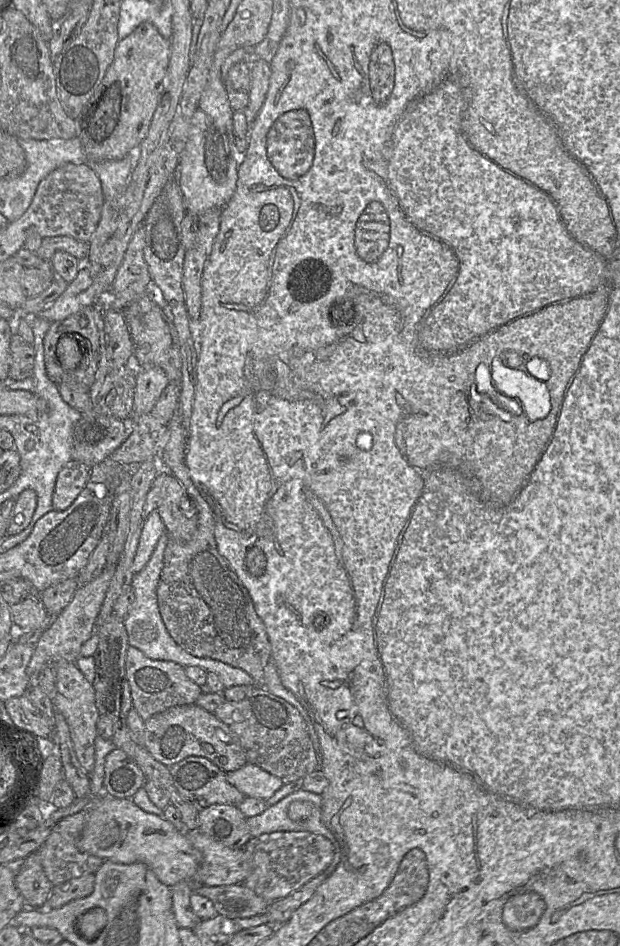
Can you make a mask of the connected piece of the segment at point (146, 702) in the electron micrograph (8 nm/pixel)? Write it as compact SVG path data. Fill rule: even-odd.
M132 646L126 652L125 672L130 686L132 707L143 721L174 706L195 704L202 694L200 686L187 677L185 667L172 661L152 660Z

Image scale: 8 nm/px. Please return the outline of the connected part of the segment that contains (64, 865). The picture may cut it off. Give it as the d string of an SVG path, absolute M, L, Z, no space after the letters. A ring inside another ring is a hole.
M88 809L63 818L51 829L49 836L39 848L39 857L43 871L53 886L65 883L71 879L87 874L95 874L104 860L88 853L82 852L77 847L77 841L86 823Z

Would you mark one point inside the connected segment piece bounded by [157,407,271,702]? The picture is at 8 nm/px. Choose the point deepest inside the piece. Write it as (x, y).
(207, 611)

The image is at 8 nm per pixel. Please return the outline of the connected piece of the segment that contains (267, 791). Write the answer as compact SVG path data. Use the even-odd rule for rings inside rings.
M251 763L226 774L228 782L245 797L268 800L284 785L278 777Z

